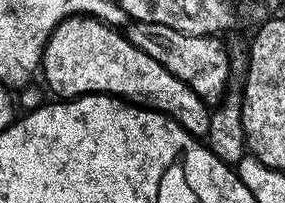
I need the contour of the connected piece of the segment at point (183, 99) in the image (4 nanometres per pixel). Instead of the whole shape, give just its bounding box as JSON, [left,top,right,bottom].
[40,16,211,139]

